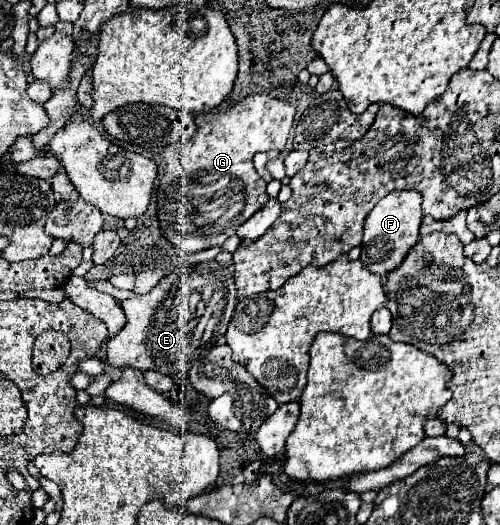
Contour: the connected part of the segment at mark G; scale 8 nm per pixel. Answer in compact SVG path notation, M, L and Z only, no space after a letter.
M249 95L229 109L197 115L197 133L191 139L175 141L163 153L165 169L157 189L157 217L161 221L163 235L185 253L197 253L215 245L223 245L231 235L235 235L237 227L245 223L255 211L259 211L269 199L265 193L267 181L257 175L253 167L253 155L257 151L281 151L287 143L293 117L295 107L291 103L267 95Z

